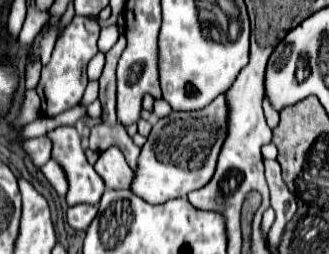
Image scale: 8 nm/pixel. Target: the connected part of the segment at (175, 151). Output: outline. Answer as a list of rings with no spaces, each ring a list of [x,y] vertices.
[[[220,94],[204,110],[196,112],[170,112],[166,118],[154,122],[146,144],[142,146],[138,168],[130,190],[150,204],[162,204],[172,198],[186,196],[210,182],[220,148],[228,132],[228,104],[226,94]]]

